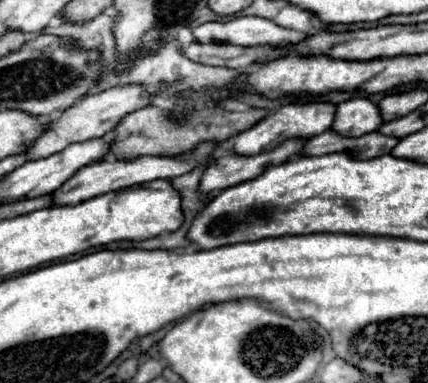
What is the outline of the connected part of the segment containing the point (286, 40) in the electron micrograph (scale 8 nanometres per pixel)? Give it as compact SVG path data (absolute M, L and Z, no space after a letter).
M239 16L227 22L207 22L193 30L193 38L199 42L227 42L235 46L295 46L309 34L287 30L267 18Z

